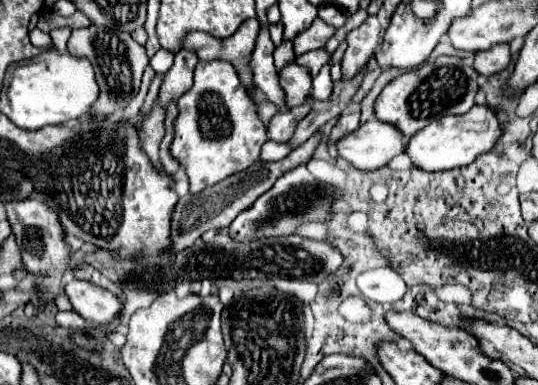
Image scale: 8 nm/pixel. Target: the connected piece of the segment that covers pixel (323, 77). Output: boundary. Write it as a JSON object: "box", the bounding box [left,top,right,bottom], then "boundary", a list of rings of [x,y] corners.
{"box":[312,65,332,101],"boundary":[[[324,65],[320,73],[312,81],[314,85],[314,99],[326,101],[332,95],[332,81],[330,81],[330,65]]]}

